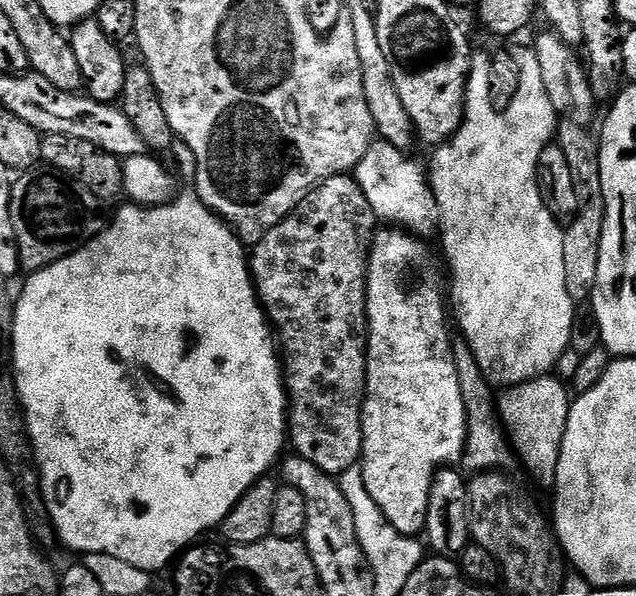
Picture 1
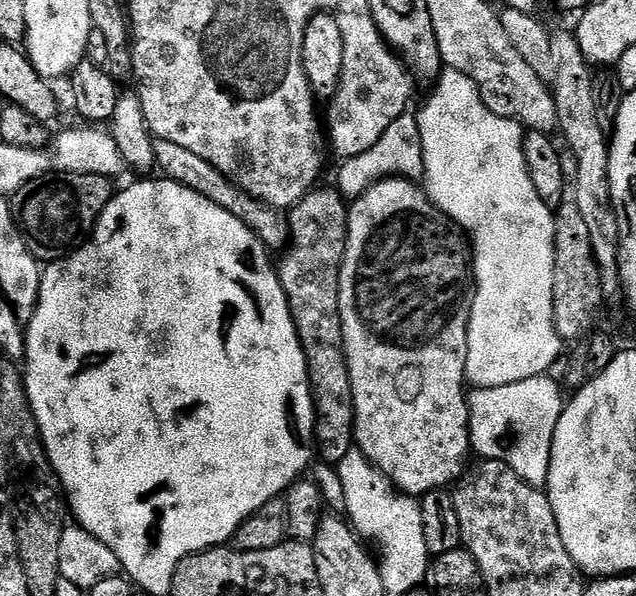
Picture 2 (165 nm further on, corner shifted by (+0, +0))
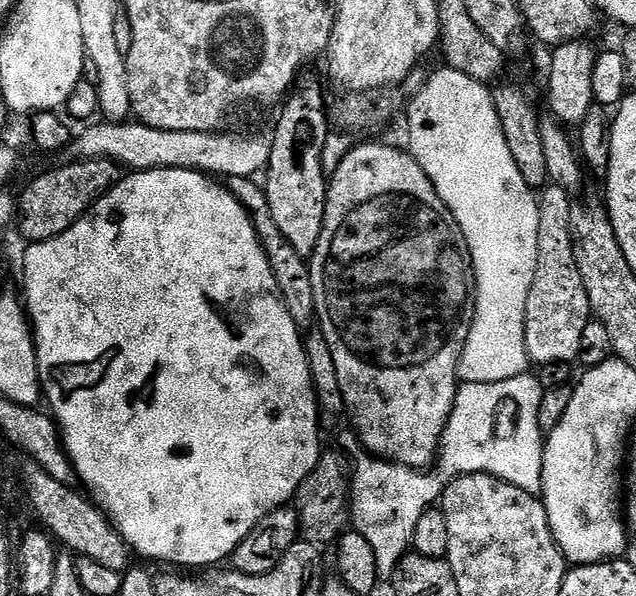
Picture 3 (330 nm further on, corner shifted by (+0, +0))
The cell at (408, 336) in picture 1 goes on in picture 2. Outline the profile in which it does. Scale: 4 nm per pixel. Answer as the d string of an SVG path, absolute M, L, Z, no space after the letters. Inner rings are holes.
M399 178L379 180L351 201L348 209L348 241L340 262L338 298L344 357L350 374L352 405L356 411L354 444L372 465L409 496L420 498L425 493L451 485L460 479L469 463L472 435L468 432L468 397L464 371L468 353L468 310L473 291L472 254L466 233L445 212L438 210L438 206L432 204L427 191L419 183Z

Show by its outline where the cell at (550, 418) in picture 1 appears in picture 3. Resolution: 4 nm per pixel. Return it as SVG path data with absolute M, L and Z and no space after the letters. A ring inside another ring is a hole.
M532 374L506 378L506 382L493 384L461 383L456 390L456 401L446 422L446 430L440 439L439 453L429 472L407 468L401 464L394 464L391 460L381 460L373 456L360 443L355 431L347 430L348 432L341 434L339 451L343 452L349 461L354 462L350 472L352 477L350 524L355 531L369 540L380 562L405 559L412 542L414 526L418 526L418 518L427 508L433 507L439 501L449 482L459 476L475 472L490 474L502 482L510 482L510 486L518 486L518 490L526 490L532 496L541 495L546 436L538 426L538 406L542 402L544 393L545 389L541 388L539 379Z

